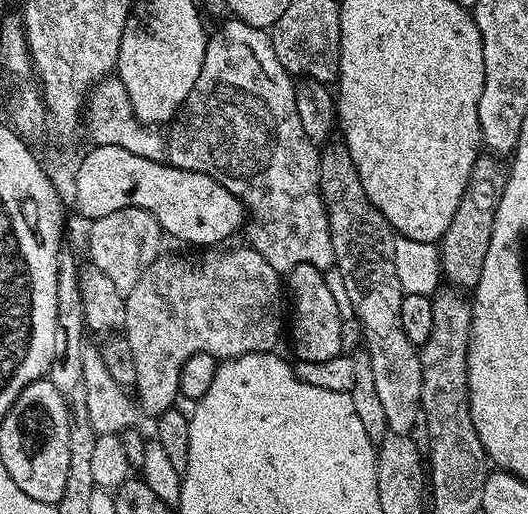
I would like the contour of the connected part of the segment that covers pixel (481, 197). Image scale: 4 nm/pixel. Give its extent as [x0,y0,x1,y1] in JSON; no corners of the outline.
[439,155,508,291]

